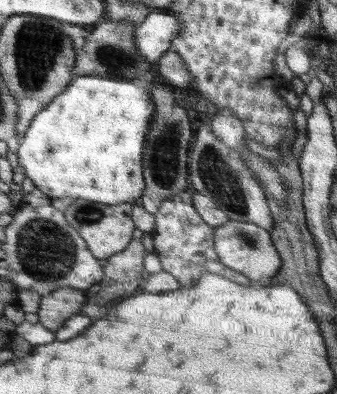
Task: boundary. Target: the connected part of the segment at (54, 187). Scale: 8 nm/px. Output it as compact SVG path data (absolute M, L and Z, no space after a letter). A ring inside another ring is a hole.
M79 76L30 123L29 130L21 138L17 148L18 166L24 168L24 176L32 180L35 188L41 190L50 199L69 196L73 199L80 198L104 204L122 204L126 202L137 204L145 187L142 158L140 156L142 156L144 139L148 128L150 128L149 124L154 111L153 97L151 96L151 92L149 92L149 88L146 88L146 84L142 80L118 80L117 78L104 76Z

